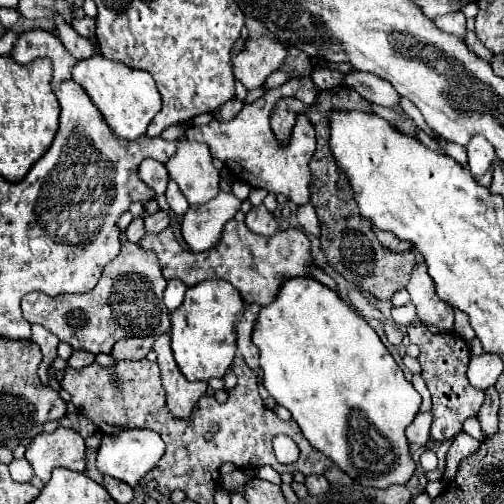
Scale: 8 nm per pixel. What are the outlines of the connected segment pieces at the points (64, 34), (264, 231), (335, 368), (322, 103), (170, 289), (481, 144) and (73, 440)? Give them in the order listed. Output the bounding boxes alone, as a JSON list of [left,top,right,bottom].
[[54,18,94,60],[246,206,278,236],[252,276,422,488],[306,90,416,300],[164,280,188,312],[466,136,496,178],[26,428,84,482]]

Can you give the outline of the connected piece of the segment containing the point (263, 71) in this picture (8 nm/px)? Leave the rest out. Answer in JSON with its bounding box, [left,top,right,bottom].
[234,36,288,88]

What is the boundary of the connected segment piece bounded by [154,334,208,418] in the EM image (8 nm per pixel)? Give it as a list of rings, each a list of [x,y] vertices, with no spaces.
[[[162,334],[154,342],[154,352],[158,354],[158,366],[162,374],[162,386],[166,390],[166,406],[176,418],[190,418],[196,402],[204,396],[208,384],[206,382],[188,382],[170,348],[170,334]]]

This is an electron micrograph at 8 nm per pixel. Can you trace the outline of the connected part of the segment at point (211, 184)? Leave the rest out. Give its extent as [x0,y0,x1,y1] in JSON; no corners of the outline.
[166,122,220,204]

